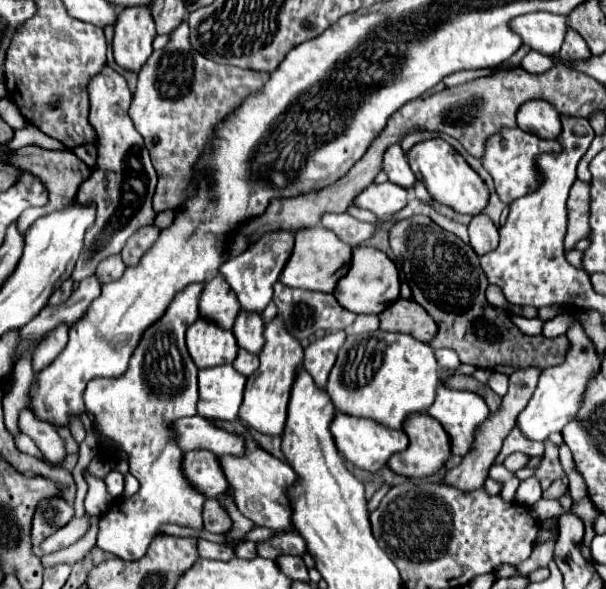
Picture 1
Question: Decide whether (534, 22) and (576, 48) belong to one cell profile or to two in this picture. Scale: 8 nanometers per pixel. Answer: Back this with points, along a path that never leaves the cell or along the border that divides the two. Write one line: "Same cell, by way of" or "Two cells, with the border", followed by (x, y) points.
Two cells, with the border (558, 54), (558, 52), (561, 50), (564, 38), (566, 37), (566, 30), (568, 26)

